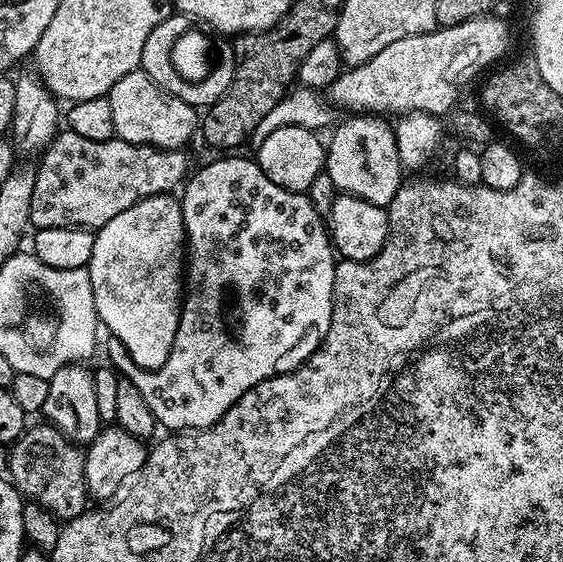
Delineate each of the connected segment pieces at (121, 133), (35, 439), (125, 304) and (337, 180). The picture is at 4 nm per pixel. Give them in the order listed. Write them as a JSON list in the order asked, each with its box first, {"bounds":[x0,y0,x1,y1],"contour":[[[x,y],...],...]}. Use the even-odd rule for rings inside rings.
[{"bounds":[107,70,197,150],"contour":[[[142,70],[122,74],[122,78],[114,82],[107,97],[114,118],[115,139],[125,140],[131,144],[145,144],[151,148],[180,150],[195,132],[197,135],[197,109],[182,102],[182,98],[162,90],[162,86],[154,83]]]},{"bounds":[6,423,88,522],"contour":[[[41,423],[34,427],[31,425],[13,441],[7,453],[6,472],[25,499],[39,504],[55,519],[67,522],[80,516],[88,506],[83,451],[55,426]]]},{"bounds":[87,194,186,372],"contour":[[[172,194],[151,196],[130,206],[130,210],[122,210],[122,214],[95,229],[94,250],[87,270],[99,323],[112,331],[113,338],[117,340],[113,341],[137,368],[148,372],[161,368],[166,358],[170,358],[170,350],[178,334],[182,297],[186,291],[186,237],[179,199]]]},{"bounds":[326,114,406,206],"contour":[[[352,114],[347,118],[349,120],[342,121],[340,125],[337,123],[331,129],[332,137],[327,137],[326,171],[330,174],[337,193],[345,196],[357,196],[366,202],[386,206],[394,198],[394,194],[398,194],[402,183],[400,175],[405,175],[406,172],[404,165],[400,163],[396,129],[391,123],[387,124],[384,121],[387,119],[379,118],[374,114]]]}]

